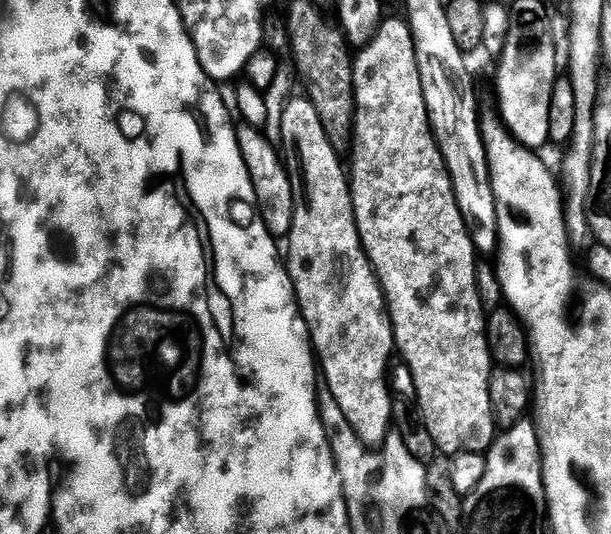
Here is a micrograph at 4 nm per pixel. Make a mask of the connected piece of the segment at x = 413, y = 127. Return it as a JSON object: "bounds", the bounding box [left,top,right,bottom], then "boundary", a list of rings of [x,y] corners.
{"bounds":[348,20,496,455],"boundary":[[[383,20],[374,33],[374,38],[361,50],[362,54],[354,57],[354,93],[355,93],[355,119],[352,158],[354,166],[349,166],[348,178],[351,195],[354,199],[355,223],[359,229],[363,250],[371,261],[371,267],[378,277],[384,296],[386,307],[390,314],[390,323],[394,327],[394,344],[397,352],[402,353],[406,360],[406,369],[414,380],[414,393],[418,396],[416,409],[420,419],[432,435],[432,443],[436,443],[439,454],[453,455],[456,453],[486,453],[494,443],[496,424],[494,420],[493,405],[489,399],[489,383],[491,373],[495,371],[493,357],[490,356],[490,344],[486,338],[487,310],[482,310],[482,297],[478,294],[478,260],[479,254],[475,250],[474,241],[469,227],[465,225],[464,215],[457,206],[456,195],[453,193],[452,179],[449,177],[448,167],[444,156],[433,135],[429,123],[428,107],[425,106],[424,90],[421,87],[420,70],[416,63],[416,51],[413,48],[412,31],[407,22]]]}

